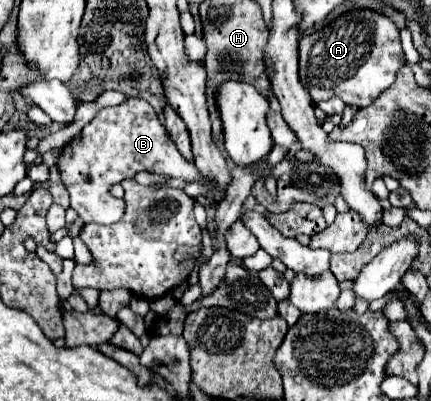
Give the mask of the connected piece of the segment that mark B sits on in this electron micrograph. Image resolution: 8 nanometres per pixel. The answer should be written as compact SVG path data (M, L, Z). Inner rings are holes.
M128 97L116 107L100 109L82 133L62 149L56 167L64 187L70 193L70 207L78 213L78 217L82 217L84 223L100 225L116 223L124 215L125 202L110 197L110 187L122 183L124 179L132 179L140 171L180 177L188 183L198 177L196 165L188 163L180 155L152 105L138 97Z

